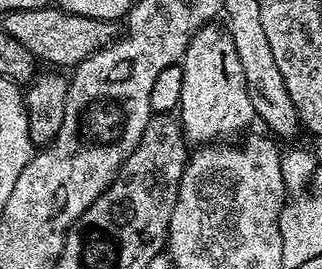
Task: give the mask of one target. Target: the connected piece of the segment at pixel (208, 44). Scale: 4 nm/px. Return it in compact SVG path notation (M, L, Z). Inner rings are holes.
M210 22L204 28L200 28L191 38L187 46L185 56L181 59L180 65L183 70L183 94L179 105L179 123L185 134L186 141L201 146L206 142L217 142L221 136L233 136L241 132L249 123L255 120L251 100L245 89L245 78L243 74L243 63L239 62L238 51L235 48L231 34L224 27Z

